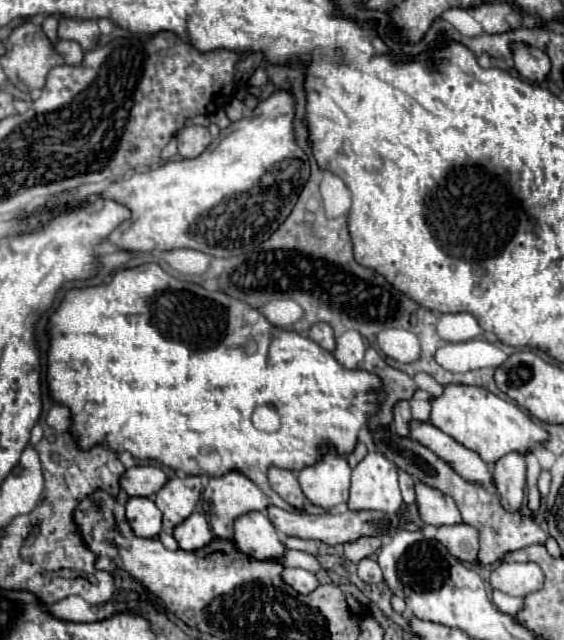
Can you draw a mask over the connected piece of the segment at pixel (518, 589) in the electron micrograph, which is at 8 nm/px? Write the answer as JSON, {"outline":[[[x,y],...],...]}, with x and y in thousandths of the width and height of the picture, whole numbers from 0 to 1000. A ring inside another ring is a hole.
{"outline":[[[885,880],[867,902],[874,920],[931,933],[963,914],[963,892],[949,880]]]}

